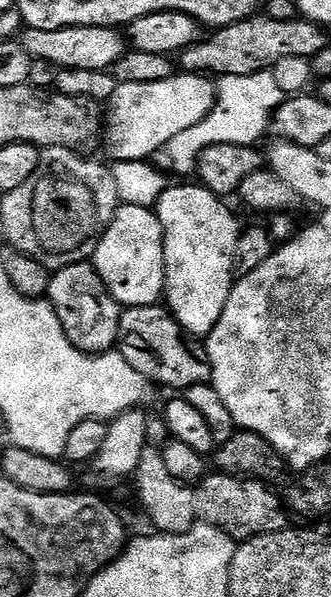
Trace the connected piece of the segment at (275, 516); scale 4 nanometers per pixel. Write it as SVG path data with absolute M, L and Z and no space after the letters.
M224 473L206 474L204 481L196 484L193 492L197 518L200 522L227 533L235 541L284 531L290 526L291 515L282 496L273 491L276 490L270 484L260 483L258 479L242 479L239 475Z

